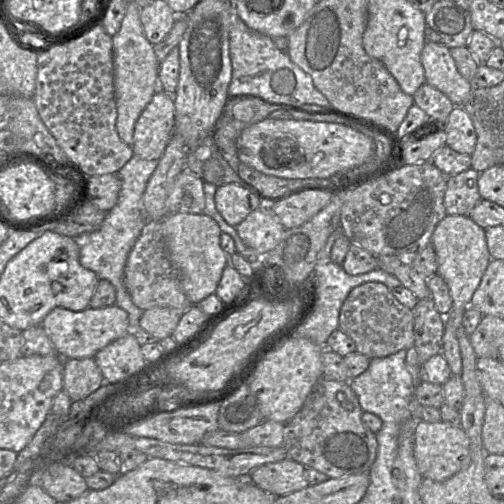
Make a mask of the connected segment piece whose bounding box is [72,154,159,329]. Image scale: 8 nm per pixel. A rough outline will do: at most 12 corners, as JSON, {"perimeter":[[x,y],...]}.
{"perimeter":[[134,154],[117,172],[118,201],[100,227],[72,237],[81,265],[115,287],[140,328],[124,283],[146,224],[142,198],[159,160]]}

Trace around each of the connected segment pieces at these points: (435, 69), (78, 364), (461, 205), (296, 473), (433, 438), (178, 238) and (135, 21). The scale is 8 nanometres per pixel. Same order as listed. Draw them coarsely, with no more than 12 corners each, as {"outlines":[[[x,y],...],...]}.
{"outlines":[[[426,42],[425,83],[463,106],[474,86],[459,73],[450,49]],[[93,357],[63,361],[63,390],[72,401],[104,384]],[[479,172],[447,177],[448,215],[469,216],[482,199]],[[286,458],[247,479],[277,497],[309,485],[303,464]],[[444,421],[417,422],[423,479],[444,481],[469,462],[469,439]],[[205,214],[163,219],[170,261],[193,305],[216,292],[229,256]],[[128,2],[112,37],[116,129],[133,143],[160,63]]]}

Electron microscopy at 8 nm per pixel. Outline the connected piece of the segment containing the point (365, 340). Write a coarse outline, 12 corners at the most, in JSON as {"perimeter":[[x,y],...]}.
{"perimeter":[[381,282],[350,291],[338,328],[370,359],[414,346],[413,310]]}

